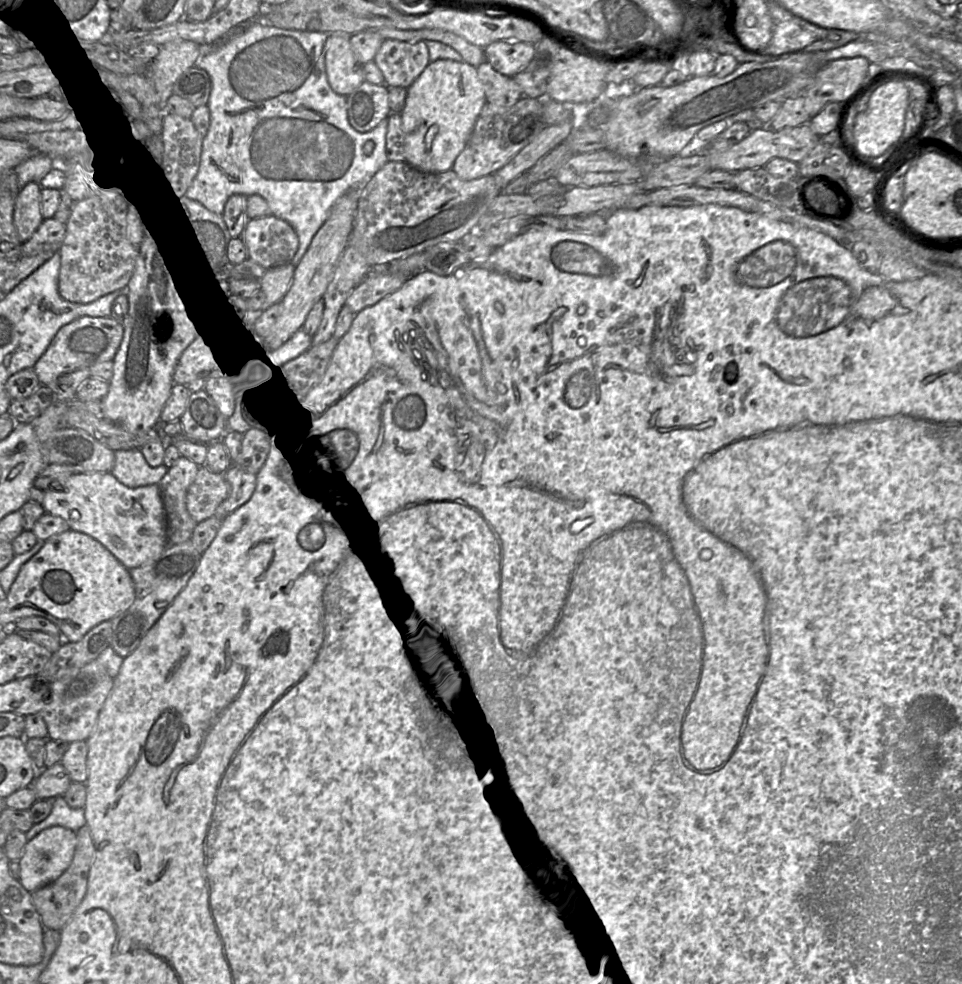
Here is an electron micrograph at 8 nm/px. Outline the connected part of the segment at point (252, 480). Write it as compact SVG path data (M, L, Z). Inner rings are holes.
M231 465L224 473L231 486L231 492L217 508L214 516L224 520L252 497L256 488L256 475Z

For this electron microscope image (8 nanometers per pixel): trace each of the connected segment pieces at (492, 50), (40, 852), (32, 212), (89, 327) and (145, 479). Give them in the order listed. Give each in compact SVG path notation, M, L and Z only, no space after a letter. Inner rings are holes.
M495 41L484 48L485 61L497 72L513 77L524 70L535 54L535 45L521 41Z
M52 826L42 830L25 845L23 855L19 860L19 882L32 893L54 882L71 864L77 845L76 832L62 827Z
M29 182L15 200L13 221L22 243L31 238L44 220L41 214L41 190L38 182Z
M82 316L62 326L46 351L33 366L41 385L48 386L55 394L55 401L60 400L61 389L58 378L77 369L113 361L123 338L123 325L111 317Z
M140 449L117 450L114 455L115 463L111 474L129 488L158 485L169 470L165 464L151 467Z

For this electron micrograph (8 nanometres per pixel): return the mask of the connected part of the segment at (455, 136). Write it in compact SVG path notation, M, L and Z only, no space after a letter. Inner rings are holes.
M450 59L430 62L407 88L405 105L400 113L405 135L405 161L425 173L452 170L486 102L477 67Z

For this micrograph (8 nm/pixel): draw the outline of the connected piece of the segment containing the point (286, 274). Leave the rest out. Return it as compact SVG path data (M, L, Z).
M290 262L266 269L261 281L261 290L265 294L262 310L283 299L291 285L294 270L295 266Z

